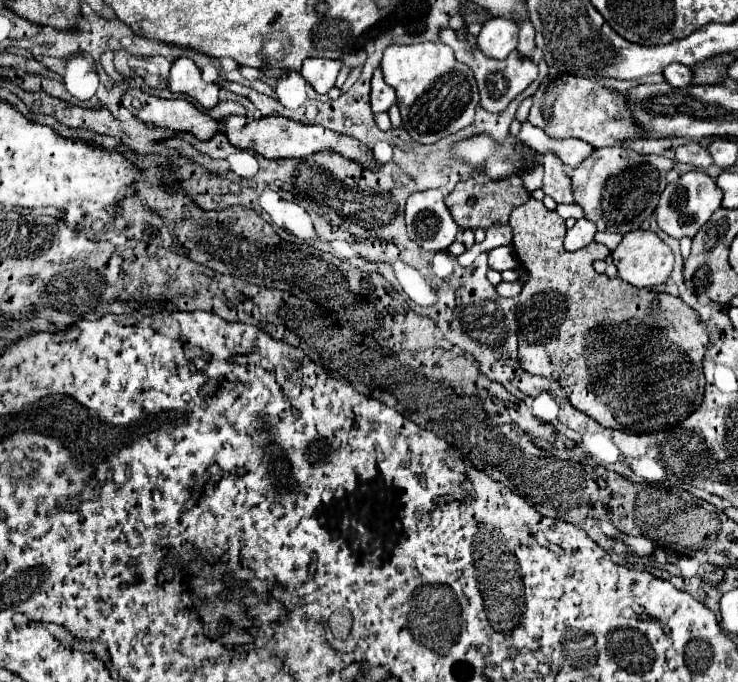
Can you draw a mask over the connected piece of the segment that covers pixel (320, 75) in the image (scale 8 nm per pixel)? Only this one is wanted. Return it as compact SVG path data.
M306 59L300 73L302 77L314 87L316 93L328 93L338 77L338 71L342 67L342 61L336 59Z

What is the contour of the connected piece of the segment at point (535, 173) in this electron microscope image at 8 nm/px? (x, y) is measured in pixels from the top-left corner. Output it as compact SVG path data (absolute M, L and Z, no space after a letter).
M542 163L536 165L532 171L528 171L522 179L524 179L524 185L528 191L534 191L534 189L540 189L542 187L542 175L544 175L544 169L542 169Z

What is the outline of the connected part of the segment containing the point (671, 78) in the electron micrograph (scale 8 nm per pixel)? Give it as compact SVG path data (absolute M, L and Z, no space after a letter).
M668 65L662 73L666 77L666 81L672 85L672 87L686 87L692 83L692 71L686 69L684 65Z

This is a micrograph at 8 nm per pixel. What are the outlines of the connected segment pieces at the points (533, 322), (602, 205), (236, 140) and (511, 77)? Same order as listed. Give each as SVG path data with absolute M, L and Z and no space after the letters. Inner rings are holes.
M530 199L530 201L526 201L526 203L524 203L524 205L520 205L520 207L516 207L516 209L514 209L514 211L512 211L512 215L510 215L510 227L512 227L512 233L514 233L514 239L512 239L512 247L514 247L514 249L516 249L516 257L518 257L518 261L520 261L520 267L524 267L524 269L526 269L526 271L528 271L528 275L530 275L530 279L528 279L528 281L526 281L526 285L524 285L524 287L522 287L522 293L520 293L520 303L518 303L518 311L516 311L516 321L518 321L518 361L520 361L520 365L522 365L522 369L524 369L524 371L528 371L528 373L532 373L532 375L542 375L542 377L548 377L548 379L554 379L554 381L558 381L558 383L560 383L560 385L562 385L562 383L564 383L564 387L566 387L566 395L568 395L568 399L570 399L570 403L572 403L572 405L574 405L574 407L576 407L576 409L578 409L578 411L582 411L582 413L584 413L584 415L588 415L588 417L592 417L592 419L594 419L594 421L596 421L596 423L600 423L600 425L602 425L602 423L604 423L604 421L602 421L602 419L604 419L604 411L634 411L634 415L636 415L636 417L632 417L632 433L658 433L658 431L662 431L662 429L666 429L666 427L668 427L668 425L674 425L674 423L678 423L678 421L682 421L682 419L686 419L686 417L688 417L688 415L690 415L690 413L692 413L692 411L694 411L694 409L696 409L696 407L698 407L698 405L700 405L700 403L702 403L702 395L704 395L704 373L702 373L702 357L704 357L704 351L706 351L706 345L708 345L708 331L706 331L706 327L704 327L704 325L702 325L702 321L700 321L700 319L698 319L698 315L696 315L696 311L692 311L692 309L648 309L648 307L646 307L646 293L644 293L644 289L638 289L638 287L634 287L634 285L630 285L630 283L626 283L626 281L622 281L622 279L620 279L620 277L608 277L608 275L604 275L604 273L596 273L596 271L594 271L594 267L593 267L593 263L594 263L594 261L596 261L596 260L606 260L606 258L607 258L607 256L609 256L609 255L610 255L610 254L611 254L611 251L610 251L610 250L609 250L609 249L608 249L608 248L607 248L607 247L606 247L606 246L604 246L604 245L602 245L602 244L599 244L599 243L596 243L596 242L594 242L594 241L593 241L593 242L592 242L592 243L590 243L590 245L588 245L588 247L584 247L584 249L580 249L580 251L574 251L574 253L568 253L568 251L566 251L566 249L564 249L564 235L566 235L566 227L564 227L564 219L562 219L562 217L560 217L560 215L558 215L558 213L556 213L556 211L550 211L550 209L546 209L546 207L544 207L544 205L542 205L542 201L536 201L536 199ZM584 323L594 323L594 327L590 327L590 347L586 347L586 339L582 339L582 335L580 335L580 333L582 333L582 329L580 329L580 327L582 327L582 325L584 325ZM584 355L586 355L586 367L590 367L590 379L586 379L586 383L566 383L566 363L570 363L570 361L572 361L572 363L574 363L574 365L576 365L576 367L578 367L578 369L580 369L580 371L584 371Z
M624 147L596 149L570 175L576 203L584 209L586 219L594 221L598 231L628 233L642 227L642 221L656 209L658 197L666 187L666 173L674 161L662 155L640 155Z
M226 117L220 121L226 137L230 139L230 143L238 149L248 149L254 151L266 159L284 159L284 157L308 157L316 151L322 149L332 149L338 151L340 155L360 161L362 165L374 165L374 157L372 151L362 147L356 139L348 139L344 135L338 135L330 129L318 127L318 125L302 125L302 123L242 123L242 117Z
M442 29L440 31L440 41L450 45L456 53L456 59L460 63L466 63L472 71L474 71L474 77L476 77L476 83L478 83L478 89L480 89L480 105L486 109L486 111L502 111L508 107L508 103L520 95L538 75L538 65L532 61L532 59L526 59L524 55L520 55L518 51L512 51L508 55L508 59L502 59L502 61L496 61L496 59L488 59L482 55L482 51L478 47L468 47L466 43L468 41L458 41L456 39L456 33L452 29Z

